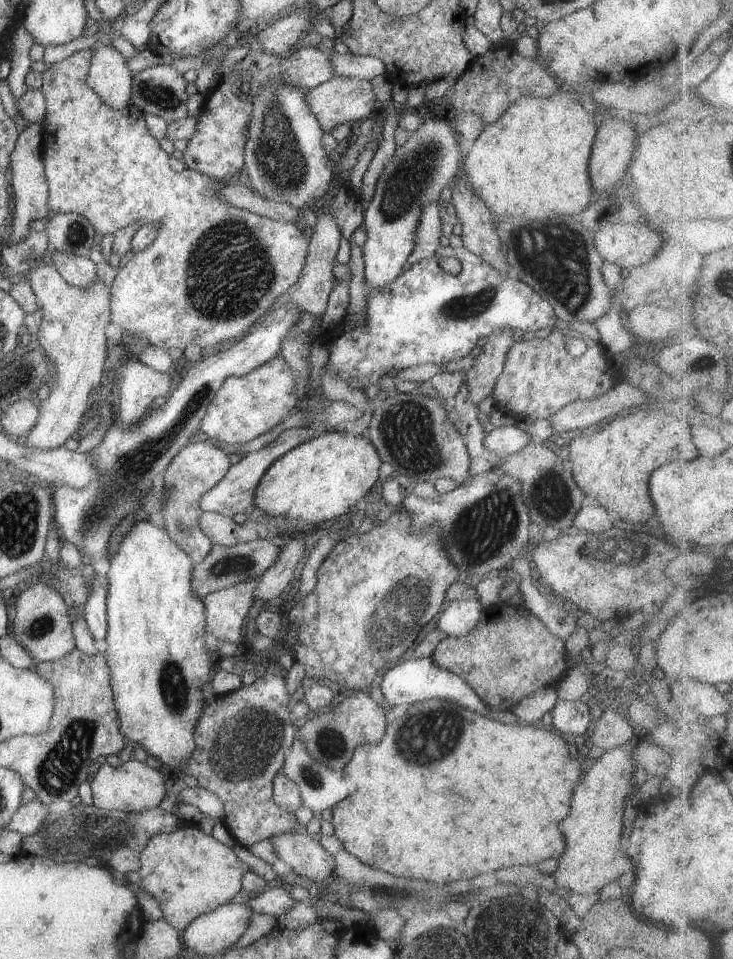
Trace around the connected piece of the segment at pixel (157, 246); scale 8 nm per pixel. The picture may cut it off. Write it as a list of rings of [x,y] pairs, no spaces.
[[[91,48],[87,50],[75,50],[65,60],[49,64],[47,70],[42,73],[42,84],[40,87],[45,96],[46,110],[42,119],[42,162],[43,171],[48,181],[49,196],[46,198],[46,208],[49,215],[58,213],[74,213],[83,216],[93,228],[94,233],[105,235],[114,234],[123,226],[131,223],[156,224],[157,235],[151,244],[143,251],[134,254],[129,264],[117,269],[117,275],[112,282],[111,299],[109,300],[110,322],[121,328],[121,331],[129,335],[144,339],[149,345],[169,350],[177,348],[183,351],[190,345],[197,346],[201,350],[214,346],[219,342],[230,339],[239,340],[245,336],[244,332],[251,327],[251,324],[261,317],[270,305],[278,298],[285,289],[293,285],[298,279],[299,273],[304,265],[307,240],[302,234],[302,223],[289,223],[279,220],[270,220],[260,215],[236,208],[227,202],[217,198],[217,190],[223,182],[218,179],[198,174],[190,169],[182,172],[174,172],[169,168],[167,159],[170,157],[158,146],[158,142],[151,137],[147,131],[143,114],[130,103],[120,110],[113,110],[101,102],[101,96],[97,96],[86,84],[87,68],[91,59]]]

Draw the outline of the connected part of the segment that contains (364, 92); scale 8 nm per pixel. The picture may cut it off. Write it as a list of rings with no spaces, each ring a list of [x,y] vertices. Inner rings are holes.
[[[335,75],[305,93],[305,102],[307,102],[311,114],[317,118],[317,122],[325,134],[336,125],[350,125],[356,120],[371,117],[375,113],[375,101],[372,85],[369,81],[347,76]]]

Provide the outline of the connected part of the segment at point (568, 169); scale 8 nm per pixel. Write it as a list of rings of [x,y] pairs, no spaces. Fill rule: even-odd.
[[[562,86],[550,97],[545,98],[539,98],[538,96],[522,96],[514,103],[511,103],[497,120],[494,120],[492,123],[487,123],[483,127],[483,130],[477,135],[473,144],[471,144],[471,148],[469,148],[467,155],[462,159],[459,173],[464,175],[466,186],[470,188],[470,191],[473,192],[474,195],[480,197],[495,218],[502,216],[511,218],[519,217],[527,221],[543,220],[543,218],[549,218],[549,216],[561,216],[561,214],[563,214],[563,216],[575,216],[575,214],[579,216],[580,212],[587,205],[591,204],[594,197],[588,177],[588,158],[595,133],[596,127],[593,123],[592,116],[583,111],[578,102],[578,97],[570,89]]]

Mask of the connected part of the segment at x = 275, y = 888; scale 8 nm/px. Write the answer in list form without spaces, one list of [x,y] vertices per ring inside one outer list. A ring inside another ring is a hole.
[[[274,883],[271,888],[261,891],[255,898],[248,899],[246,904],[253,913],[267,914],[273,918],[287,918],[297,902],[291,898],[285,886]]]

